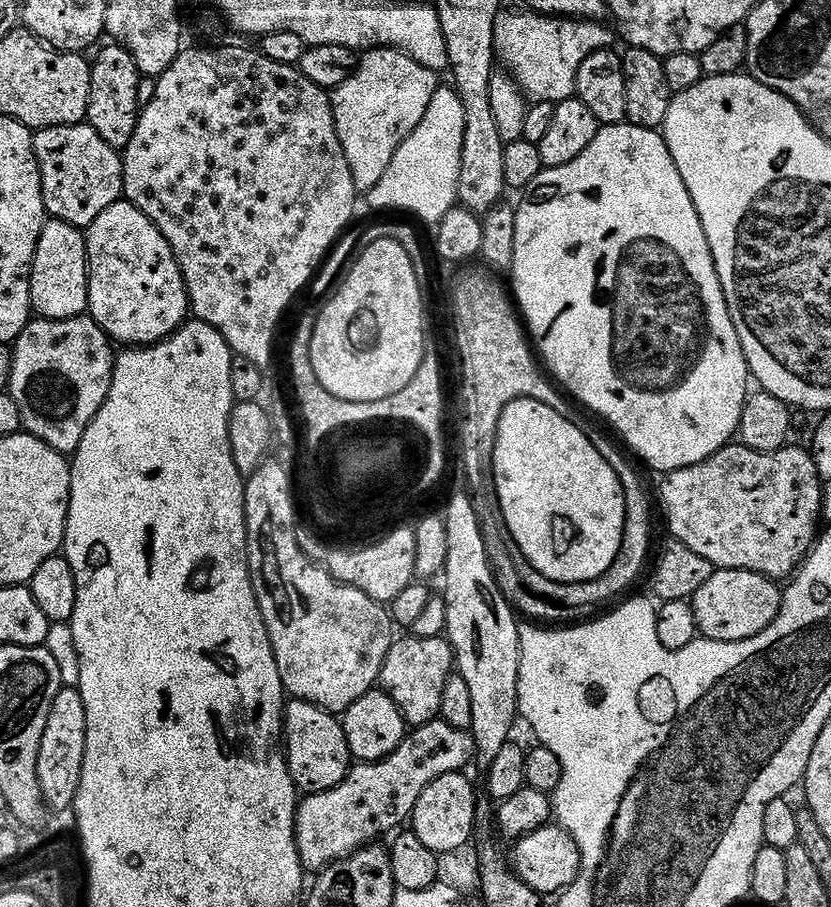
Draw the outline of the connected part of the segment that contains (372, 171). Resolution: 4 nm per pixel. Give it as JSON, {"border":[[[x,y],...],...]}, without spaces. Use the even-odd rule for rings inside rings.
{"border":[[[396,46],[369,48],[361,56],[364,57],[361,58],[360,65],[358,60],[350,74],[345,75],[344,79],[331,89],[330,95],[338,142],[342,142],[342,150],[346,154],[346,162],[350,162],[357,189],[368,194],[386,174],[394,154],[404,145],[406,137],[422,122],[436,93],[438,81],[437,73],[433,69],[418,63],[411,54]]]}

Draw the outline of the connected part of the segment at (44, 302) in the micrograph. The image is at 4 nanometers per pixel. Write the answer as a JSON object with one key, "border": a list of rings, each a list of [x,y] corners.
{"border":[[[49,219],[45,223],[36,257],[30,269],[32,306],[43,319],[69,320],[85,315],[88,307],[88,241],[85,233],[61,220]]]}

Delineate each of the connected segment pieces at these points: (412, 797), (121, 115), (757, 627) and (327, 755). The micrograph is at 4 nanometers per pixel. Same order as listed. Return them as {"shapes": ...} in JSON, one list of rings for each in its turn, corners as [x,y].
{"shapes":[[[[434,718],[429,722],[415,727],[412,731],[407,733],[403,743],[398,745],[397,747],[392,744],[394,750],[388,748],[390,754],[386,755],[385,752],[380,752],[382,759],[378,760],[375,756],[366,756],[362,761],[357,761],[353,763],[354,766],[351,767],[349,765],[341,775],[342,780],[336,784],[333,783],[332,785],[311,791],[314,792],[308,795],[296,808],[296,812],[294,814],[294,826],[290,827],[288,830],[288,836],[286,832],[286,842],[290,845],[294,845],[297,851],[300,853],[301,861],[304,863],[305,869],[312,870],[312,868],[324,868],[327,864],[336,864],[339,860],[344,860],[343,862],[351,861],[352,857],[355,856],[357,853],[363,851],[364,848],[369,847],[373,842],[379,841],[376,840],[379,838],[383,832],[388,832],[391,828],[399,829],[401,825],[400,823],[407,821],[409,817],[412,815],[412,811],[414,810],[414,806],[417,804],[418,798],[422,794],[422,790],[429,785],[430,781],[434,781],[442,776],[442,774],[454,772],[454,771],[461,771],[462,769],[466,768],[466,764],[469,762],[472,754],[475,755],[476,747],[474,745],[474,739],[471,736],[469,731],[465,729],[458,729],[457,725],[450,723],[442,718]]],[[[127,47],[104,48],[92,64],[92,101],[88,103],[87,123],[93,130],[117,150],[127,149],[136,133],[138,113],[141,111],[139,66],[134,62]]],[[[722,568],[713,571],[712,577],[706,583],[699,585],[690,596],[697,633],[710,640],[743,640],[746,636],[763,631],[780,613],[782,592],[779,587],[776,589],[772,584],[775,583],[769,577],[744,568]]],[[[292,698],[289,701],[288,709],[284,712],[284,748],[288,751],[288,772],[296,784],[323,785],[331,781],[333,779],[331,776],[337,771],[336,776],[349,759],[348,739],[344,733],[344,725],[337,717],[335,720],[328,713],[331,711],[315,703],[299,698]]]]}

